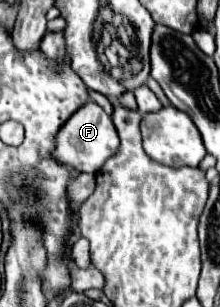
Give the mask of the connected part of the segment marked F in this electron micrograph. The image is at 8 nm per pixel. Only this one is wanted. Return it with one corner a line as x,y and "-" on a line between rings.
90,100
78,112
74,112
72,118
58,132
54,156
58,158
58,162
68,164
78,172
98,172
116,150
118,150
118,132
114,128
112,118
96,102

